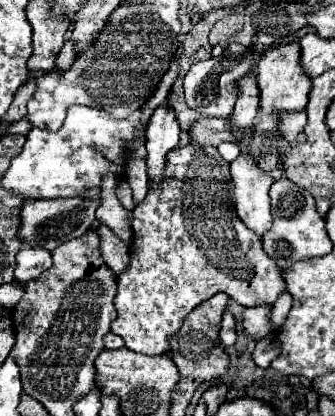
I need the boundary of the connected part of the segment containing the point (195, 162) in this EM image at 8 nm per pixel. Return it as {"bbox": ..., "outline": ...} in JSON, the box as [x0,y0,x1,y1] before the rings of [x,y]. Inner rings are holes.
{"bbox":[112,144,286,356],"outline":[[[188,144],[170,150],[166,158],[164,182],[150,190],[134,208],[136,216],[132,216],[134,244],[130,250],[130,268],[118,276],[118,294],[114,298],[118,318],[112,322],[112,332],[124,338],[126,348],[148,356],[170,350],[168,338],[178,332],[188,312],[216,292],[226,292],[242,306],[272,306],[278,296],[286,292],[282,270],[274,266],[274,260],[262,250],[258,236],[242,224],[234,210],[234,184],[230,182],[228,162],[220,156],[218,148]]]}

